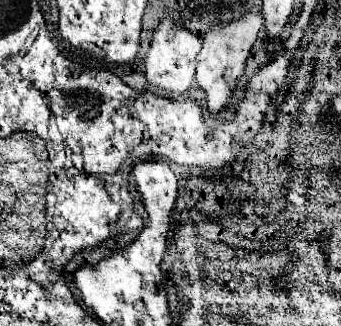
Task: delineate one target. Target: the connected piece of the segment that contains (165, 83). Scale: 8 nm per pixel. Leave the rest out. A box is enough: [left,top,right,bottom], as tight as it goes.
[146,19,202,95]

